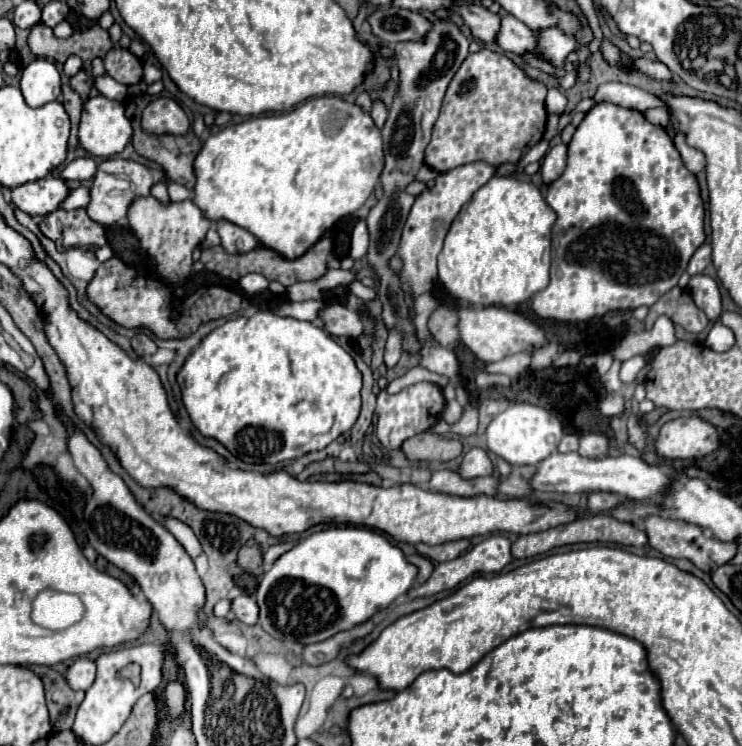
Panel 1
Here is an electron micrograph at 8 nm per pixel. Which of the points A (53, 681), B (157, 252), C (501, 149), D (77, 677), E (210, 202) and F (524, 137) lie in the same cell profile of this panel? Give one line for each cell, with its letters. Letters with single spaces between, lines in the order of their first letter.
A
B
C F
D
E

